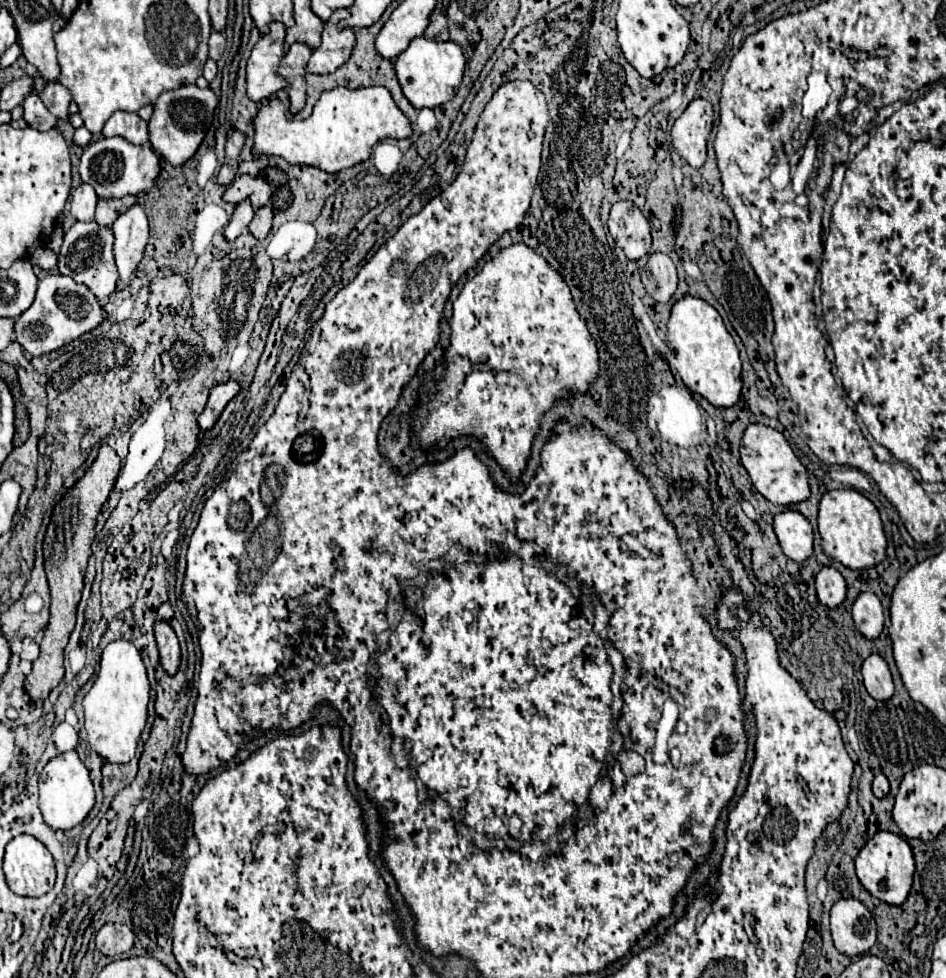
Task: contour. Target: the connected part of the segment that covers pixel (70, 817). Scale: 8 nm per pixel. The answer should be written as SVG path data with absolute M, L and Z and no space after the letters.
M76 751L62 753L62 755L56 755L54 759L50 759L48 765L40 773L38 787L40 787L40 811L44 815L46 825L52 829L68 831L68 829L76 827L78 823L82 823L86 819L90 809L94 807L96 791L94 791L90 773L88 773L86 765L80 761Z

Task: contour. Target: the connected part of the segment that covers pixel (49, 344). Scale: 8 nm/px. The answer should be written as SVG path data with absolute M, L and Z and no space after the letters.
M44 275L38 281L38 293L30 309L26 309L14 323L14 335L16 341L22 345L24 351L28 351L34 357L40 357L44 353L56 351L58 347L74 341L76 337L92 331L106 319L106 313L102 311L98 299L90 293L86 285L74 283L66 275Z

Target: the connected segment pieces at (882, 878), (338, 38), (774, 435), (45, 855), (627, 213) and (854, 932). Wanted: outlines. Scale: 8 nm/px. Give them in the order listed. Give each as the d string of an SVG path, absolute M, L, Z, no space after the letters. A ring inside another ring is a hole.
M890 831L876 833L856 857L856 877L872 897L888 905L902 905L912 889L912 877L914 877L914 855L906 839Z
M336 9L330 19L324 23L322 29L322 45L312 51L312 57L308 61L306 71L328 75L334 73L340 65L344 65L354 49L356 37L350 27L338 29L338 21L350 17L348 9Z
M750 425L744 431L742 447L740 447L742 463L754 483L754 487L774 505L794 505L800 501L806 501L810 497L810 485L808 485L808 473L806 467L800 463L800 459L790 449L784 435L768 425Z
M18 835L6 845L4 875L16 895L40 897L54 887L54 859L36 837Z
M618 201L612 207L608 229L628 259L638 261L648 255L652 245L650 223L632 201Z
M842 897L832 905L830 931L836 939L834 945L858 945L860 951L870 951L876 943L876 921L872 913L852 897Z

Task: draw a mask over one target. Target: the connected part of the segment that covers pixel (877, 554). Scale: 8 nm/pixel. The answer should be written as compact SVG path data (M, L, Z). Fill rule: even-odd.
M836 489L824 493L818 513L818 531L822 535L824 553L852 571L870 569L886 557L886 533L880 513L870 499L854 489Z

